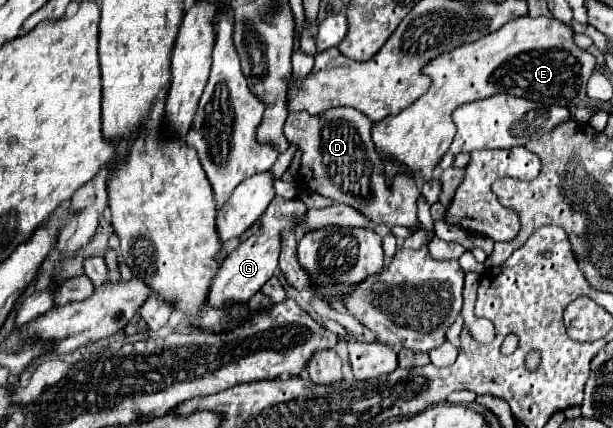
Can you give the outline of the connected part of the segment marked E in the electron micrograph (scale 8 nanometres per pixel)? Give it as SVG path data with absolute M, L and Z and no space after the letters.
M518 16L482 40L440 54L424 66L424 74L432 78L428 92L398 116L386 116L372 128L376 148L380 148L384 158L392 160L386 166L386 174L392 178L392 172L406 164L410 172L418 172L420 180L430 180L432 168L448 152L456 134L452 112L458 106L494 94L512 94L566 108L576 106L586 100L586 84L594 70L596 58L576 46L572 26L546 16Z

